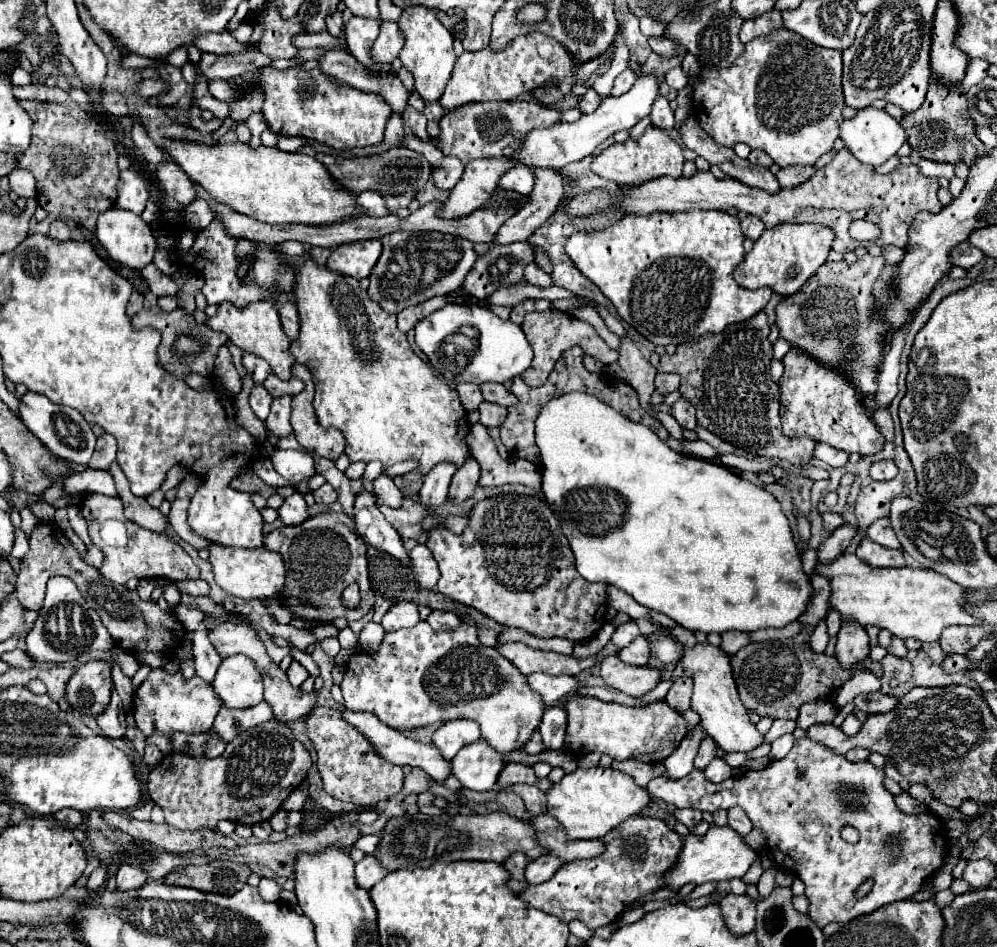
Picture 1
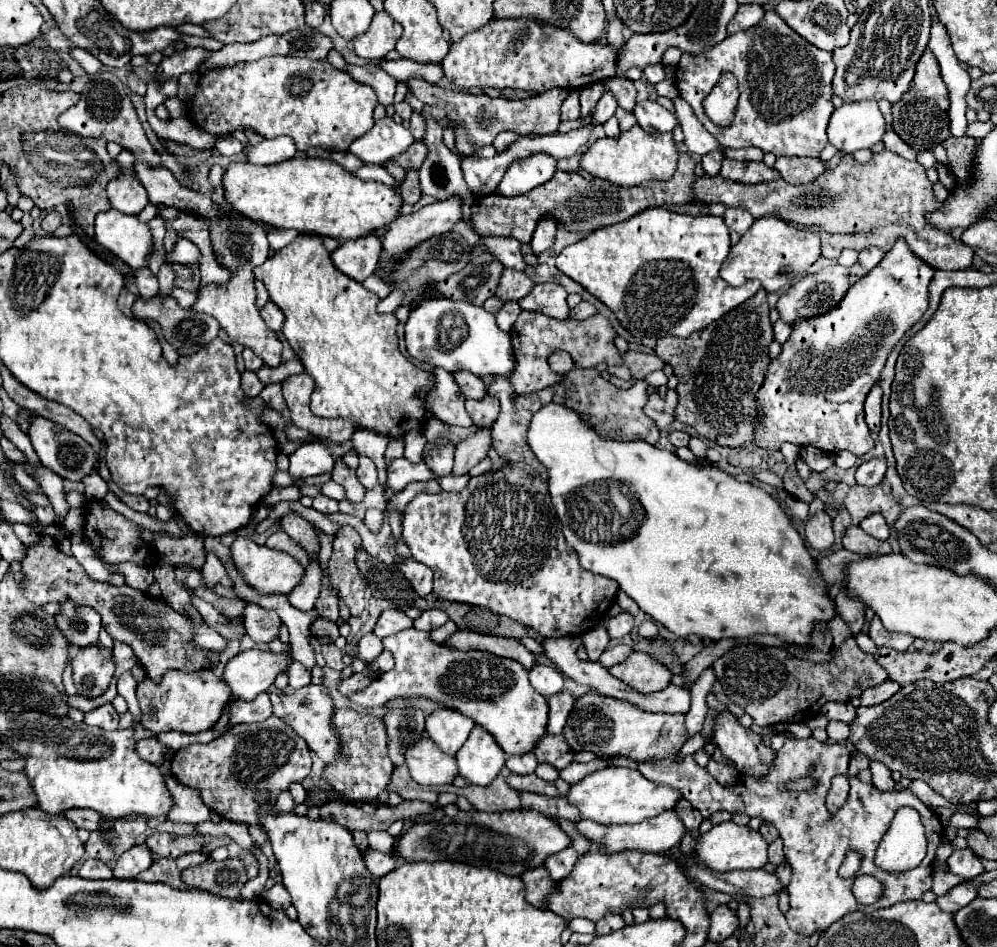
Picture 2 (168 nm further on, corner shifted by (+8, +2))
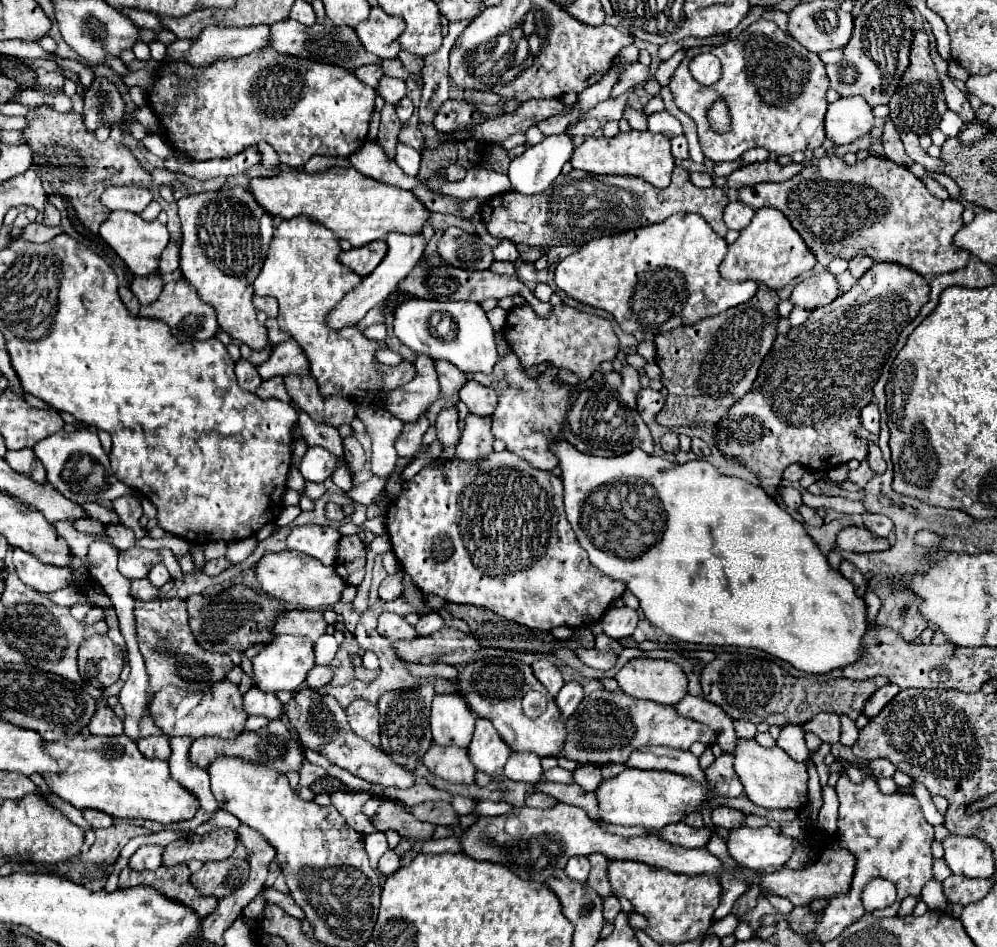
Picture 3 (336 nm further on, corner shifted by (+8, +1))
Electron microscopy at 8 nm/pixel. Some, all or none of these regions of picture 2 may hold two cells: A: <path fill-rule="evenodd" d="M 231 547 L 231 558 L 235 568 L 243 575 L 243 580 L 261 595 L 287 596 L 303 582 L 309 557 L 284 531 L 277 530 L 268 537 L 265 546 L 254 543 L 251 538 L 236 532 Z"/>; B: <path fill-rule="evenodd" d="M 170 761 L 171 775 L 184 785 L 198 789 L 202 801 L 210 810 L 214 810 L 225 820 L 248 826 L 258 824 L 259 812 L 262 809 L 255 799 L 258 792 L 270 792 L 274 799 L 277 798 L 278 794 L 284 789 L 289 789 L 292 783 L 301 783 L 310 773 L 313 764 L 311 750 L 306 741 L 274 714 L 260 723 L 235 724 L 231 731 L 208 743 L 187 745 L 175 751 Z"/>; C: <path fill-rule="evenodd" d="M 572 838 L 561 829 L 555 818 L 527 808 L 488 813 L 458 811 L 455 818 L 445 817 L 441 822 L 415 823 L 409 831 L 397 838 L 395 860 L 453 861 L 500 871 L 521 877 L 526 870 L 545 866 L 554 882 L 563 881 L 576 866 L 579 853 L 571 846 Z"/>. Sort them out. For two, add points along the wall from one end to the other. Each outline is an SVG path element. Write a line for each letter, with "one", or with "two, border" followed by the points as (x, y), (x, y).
A: two, border (265, 546), (267, 545), (286, 552), (305, 568)
B: one
C: two, border (570, 846), (551, 854), (543, 863), (544, 865)

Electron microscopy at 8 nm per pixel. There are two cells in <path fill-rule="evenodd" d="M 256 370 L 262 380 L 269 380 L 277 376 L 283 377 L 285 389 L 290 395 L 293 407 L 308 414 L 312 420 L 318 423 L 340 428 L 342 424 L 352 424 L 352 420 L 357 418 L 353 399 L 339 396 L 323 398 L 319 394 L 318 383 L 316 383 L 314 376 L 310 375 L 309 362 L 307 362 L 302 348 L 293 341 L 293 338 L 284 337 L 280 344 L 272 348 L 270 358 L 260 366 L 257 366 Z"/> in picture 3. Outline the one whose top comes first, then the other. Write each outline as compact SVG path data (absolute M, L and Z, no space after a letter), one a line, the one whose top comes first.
M286 337L280 344L272 348L270 358L257 366L256 370L262 380L288 376L289 374L310 373L309 362L307 362L302 348L293 341L293 338Z
M310 373L283 376L285 389L290 395L291 404L318 423L340 428L342 424L352 424L357 418L355 401L348 397L323 398L319 386Z

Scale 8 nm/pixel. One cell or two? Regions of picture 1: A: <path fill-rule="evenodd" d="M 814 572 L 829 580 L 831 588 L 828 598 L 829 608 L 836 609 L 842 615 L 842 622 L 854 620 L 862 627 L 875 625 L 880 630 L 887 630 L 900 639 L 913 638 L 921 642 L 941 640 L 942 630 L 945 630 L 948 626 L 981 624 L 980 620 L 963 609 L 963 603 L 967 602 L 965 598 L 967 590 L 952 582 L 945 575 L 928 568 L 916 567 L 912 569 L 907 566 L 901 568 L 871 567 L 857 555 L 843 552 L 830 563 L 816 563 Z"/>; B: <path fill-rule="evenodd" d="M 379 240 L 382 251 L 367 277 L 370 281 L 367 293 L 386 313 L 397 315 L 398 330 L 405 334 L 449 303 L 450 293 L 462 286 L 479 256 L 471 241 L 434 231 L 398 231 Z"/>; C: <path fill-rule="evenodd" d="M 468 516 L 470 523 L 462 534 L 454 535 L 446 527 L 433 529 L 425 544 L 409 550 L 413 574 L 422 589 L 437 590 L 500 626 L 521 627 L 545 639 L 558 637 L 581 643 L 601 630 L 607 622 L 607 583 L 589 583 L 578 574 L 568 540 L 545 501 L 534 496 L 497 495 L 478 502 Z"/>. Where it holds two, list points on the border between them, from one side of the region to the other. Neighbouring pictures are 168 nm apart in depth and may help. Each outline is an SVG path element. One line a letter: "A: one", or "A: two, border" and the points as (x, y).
A: one
B: two, border (449, 294), (436, 295), (418, 304), (406, 306), (396, 314)
C: two, border (424, 544), (429, 548), (438, 565), (439, 574), (435, 589)

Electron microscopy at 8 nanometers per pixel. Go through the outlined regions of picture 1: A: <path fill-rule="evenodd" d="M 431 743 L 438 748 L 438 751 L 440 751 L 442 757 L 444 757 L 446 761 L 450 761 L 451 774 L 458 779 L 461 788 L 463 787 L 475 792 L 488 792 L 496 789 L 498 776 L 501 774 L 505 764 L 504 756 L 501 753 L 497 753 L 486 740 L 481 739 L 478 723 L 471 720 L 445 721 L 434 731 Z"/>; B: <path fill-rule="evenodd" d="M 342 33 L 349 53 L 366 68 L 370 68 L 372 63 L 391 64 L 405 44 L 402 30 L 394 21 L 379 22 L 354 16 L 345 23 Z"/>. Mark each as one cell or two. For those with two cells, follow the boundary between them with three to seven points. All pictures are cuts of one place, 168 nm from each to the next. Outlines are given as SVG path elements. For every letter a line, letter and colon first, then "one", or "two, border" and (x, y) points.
A: two, border (480, 739), (464, 746), (450, 761)
B: two, border (380, 22), (377, 37), (369, 50), (370, 59), (373, 62)

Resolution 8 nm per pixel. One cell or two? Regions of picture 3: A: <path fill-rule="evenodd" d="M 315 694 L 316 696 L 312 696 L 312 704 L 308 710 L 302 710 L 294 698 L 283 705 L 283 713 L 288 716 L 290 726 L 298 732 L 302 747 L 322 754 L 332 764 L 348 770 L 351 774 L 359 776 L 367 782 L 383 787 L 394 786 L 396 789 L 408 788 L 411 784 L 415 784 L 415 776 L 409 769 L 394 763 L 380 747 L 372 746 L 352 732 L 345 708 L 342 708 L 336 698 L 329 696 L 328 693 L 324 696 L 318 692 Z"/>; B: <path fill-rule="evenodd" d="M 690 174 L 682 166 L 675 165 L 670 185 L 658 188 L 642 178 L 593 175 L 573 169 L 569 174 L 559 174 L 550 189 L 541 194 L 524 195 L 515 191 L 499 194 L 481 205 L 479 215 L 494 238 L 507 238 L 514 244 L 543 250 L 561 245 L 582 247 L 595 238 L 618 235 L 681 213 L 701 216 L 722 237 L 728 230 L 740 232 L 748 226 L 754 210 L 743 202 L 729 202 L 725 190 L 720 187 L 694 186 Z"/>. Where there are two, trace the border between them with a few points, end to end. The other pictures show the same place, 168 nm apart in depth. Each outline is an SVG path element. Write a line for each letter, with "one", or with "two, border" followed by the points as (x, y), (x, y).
A: one
B: two, border (729, 202), (722, 210), (723, 222), (729, 229)

